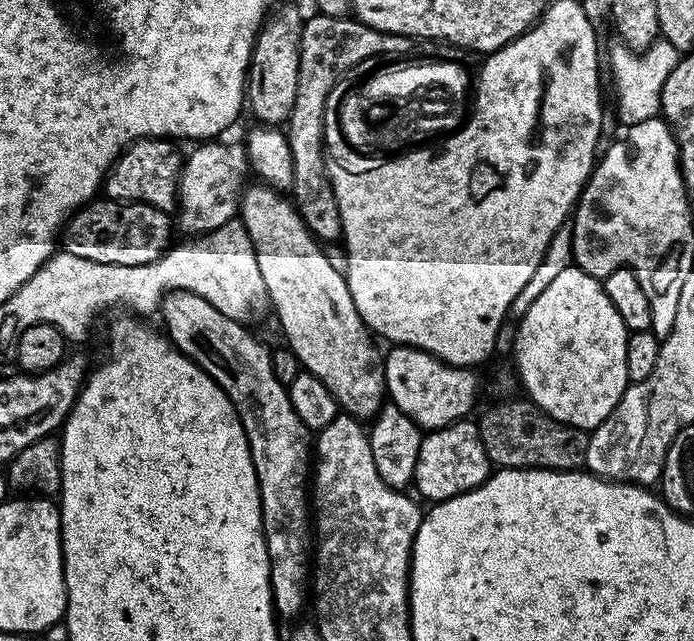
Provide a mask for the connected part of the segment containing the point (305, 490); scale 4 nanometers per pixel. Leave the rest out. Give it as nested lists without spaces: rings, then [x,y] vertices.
[[[186,290],[167,292],[160,302],[158,316],[164,319],[162,328],[173,346],[210,374],[210,378],[214,378],[214,382],[230,398],[242,422],[260,487],[264,537],[270,558],[272,603],[281,617],[296,616],[304,608],[304,595],[307,597],[310,592],[310,457],[314,452],[310,429],[304,425],[302,418],[298,418],[298,414],[294,414],[287,387],[278,382],[274,374],[269,345],[264,345],[250,329],[244,328],[248,326],[234,318],[226,318],[226,314],[210,306],[206,298],[198,298],[198,294]]]

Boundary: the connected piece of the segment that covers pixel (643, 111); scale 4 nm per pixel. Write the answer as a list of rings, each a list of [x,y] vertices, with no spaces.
[[[657,38],[649,48],[638,53],[619,42],[613,44],[608,54],[606,52],[606,64],[612,67],[612,80],[616,83],[616,116],[621,125],[646,122],[646,118],[660,116],[660,91],[676,65],[676,48],[662,38]]]

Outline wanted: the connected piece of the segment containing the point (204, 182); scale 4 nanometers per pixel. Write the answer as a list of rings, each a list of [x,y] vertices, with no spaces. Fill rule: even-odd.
[[[200,142],[195,145],[196,148],[192,153],[187,153],[186,159],[183,161],[180,169],[180,182],[178,185],[178,208],[180,212],[180,220],[178,216],[178,228],[180,228],[192,238],[199,238],[206,232],[213,232],[226,222],[237,219],[238,209],[240,207],[241,197],[228,196],[228,180],[232,184],[236,184],[244,175],[249,175],[248,154],[243,143],[240,144],[216,144],[220,142]]]

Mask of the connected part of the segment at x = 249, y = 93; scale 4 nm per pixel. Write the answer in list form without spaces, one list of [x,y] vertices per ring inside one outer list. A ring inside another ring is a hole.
[[[277,3],[265,16],[256,41],[252,47],[252,57],[248,63],[248,79],[244,82],[244,99],[247,111],[252,111],[253,121],[264,126],[284,126],[294,110],[294,97],[298,95],[298,62],[300,61],[300,29],[302,15],[292,4]]]

